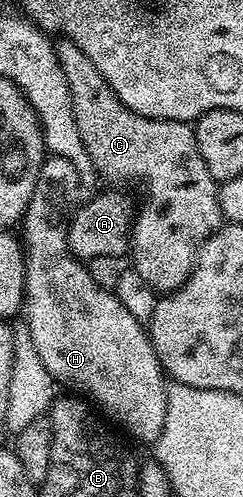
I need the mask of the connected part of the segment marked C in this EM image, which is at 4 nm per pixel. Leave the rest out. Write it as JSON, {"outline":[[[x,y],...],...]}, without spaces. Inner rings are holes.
{"outline":[[[62,40],[55,45],[56,56],[60,60],[60,68],[64,71],[64,80],[68,80],[68,92],[72,96],[72,116],[76,116],[76,129],[80,131],[80,140],[84,140],[84,148],[88,148],[88,156],[92,156],[92,164],[96,168],[96,172],[103,179],[106,178],[107,183],[114,184],[117,178],[139,178],[140,181],[146,182],[146,203],[137,207],[134,215],[134,228],[130,232],[130,245],[128,247],[128,258],[131,258],[132,269],[144,280],[144,284],[148,284],[148,288],[152,288],[155,295],[173,294],[186,283],[188,276],[194,267],[194,261],[198,258],[198,250],[207,242],[212,235],[223,225],[224,219],[222,209],[218,203],[218,187],[219,183],[215,182],[212,172],[208,172],[208,164],[204,164],[204,156],[200,156],[200,148],[196,144],[196,136],[194,135],[194,127],[189,122],[177,122],[176,120],[164,120],[163,118],[145,118],[142,114],[130,110],[116,96],[116,92],[112,92],[112,88],[108,84],[108,80],[104,80],[104,76],[100,76],[100,72],[96,68],[96,64],[92,64],[92,60],[88,60],[88,56],[84,56],[84,52],[76,43],[69,40]]]}

